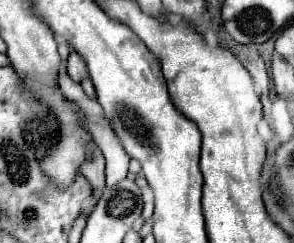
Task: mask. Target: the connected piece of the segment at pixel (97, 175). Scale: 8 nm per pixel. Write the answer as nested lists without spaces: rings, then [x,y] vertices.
[[[90,144],[90,146],[94,148],[94,152],[92,152],[92,158],[84,164],[82,174],[88,178],[88,182],[92,186],[92,204],[90,204],[90,208],[86,208],[82,212],[84,216],[88,216],[94,210],[94,206],[100,200],[102,190],[104,190],[104,156],[102,156],[102,152],[94,144]]]

